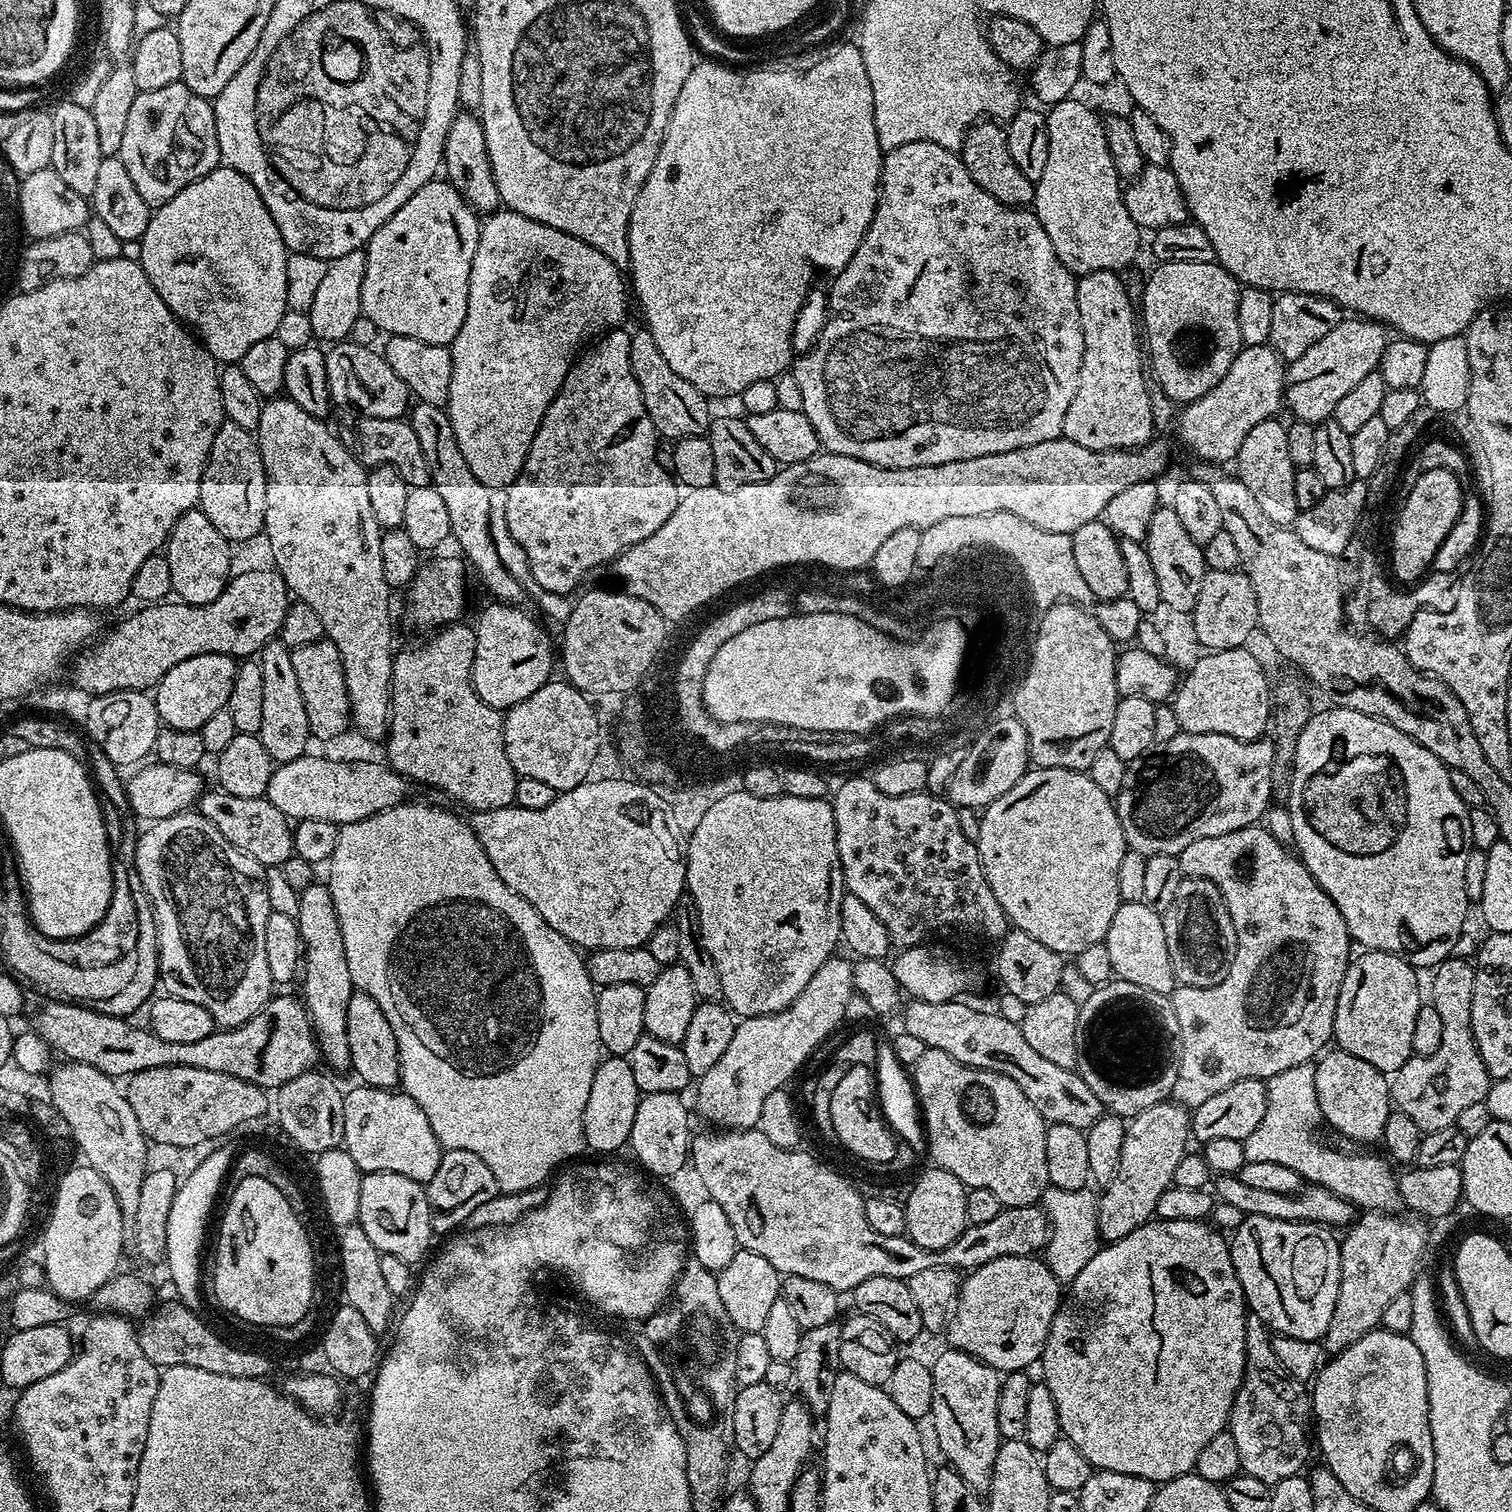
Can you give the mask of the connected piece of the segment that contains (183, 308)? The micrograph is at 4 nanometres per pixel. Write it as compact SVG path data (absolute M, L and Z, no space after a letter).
M221 166L210 174L206 174L201 180L195 180L192 184L186 185L182 191L174 194L174 198L170 198L153 211L150 222L139 240L142 244L139 264L146 278L150 278L150 286L158 290L158 298L166 302L166 306L176 315L177 320L183 322L195 333L206 351L221 365L237 363L242 358L242 354L246 354L246 350L254 346L254 342L262 342L262 338L276 335L278 322L282 322L282 314L289 309L286 298L286 262L289 251L284 246L282 234L278 234L278 226L274 218L270 218L270 210L266 210L266 202L262 202L258 190L254 190L252 183L242 174L238 174L238 170Z

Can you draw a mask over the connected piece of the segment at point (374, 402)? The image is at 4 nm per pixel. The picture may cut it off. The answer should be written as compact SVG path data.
M336 342L329 348L332 349L327 349L324 357L324 365L326 366L328 395L333 405L344 404L349 400L357 408L355 411L361 416L394 418L395 420L401 419L409 411L410 393L406 382L402 382L402 378L398 378L398 374L394 374L394 370L390 370L390 362L386 362L383 355L375 347L367 344Z

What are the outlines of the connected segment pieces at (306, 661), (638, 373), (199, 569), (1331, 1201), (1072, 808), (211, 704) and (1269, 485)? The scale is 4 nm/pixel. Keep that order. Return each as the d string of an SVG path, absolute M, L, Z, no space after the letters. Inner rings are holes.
M326 638L310 642L301 648L292 649L292 661L294 671L298 674L298 686L302 689L302 702L306 702L309 733L320 740L332 740L342 735L352 724L352 707L338 646Z
M647 330L632 332L630 338L630 366L634 378L638 382L638 390L642 390L642 402L646 402L646 414L654 422L657 433L669 442L675 442L691 436L703 436L710 427L708 416L709 397L703 396L686 378L679 376L662 358L662 350L654 343L654 334Z
M199 507L191 508L174 526L168 536L166 555L170 562L173 593L186 604L209 604L222 594L233 575L230 541L214 527Z
M1217 1175L1215 1195L1219 1203L1232 1206L1236 1214L1244 1216L1261 1216L1279 1220L1304 1220L1308 1224L1325 1226L1347 1225L1353 1219L1354 1208L1347 1200L1338 1198L1330 1190L1317 1186L1304 1186L1298 1192L1273 1194L1270 1190L1261 1190L1242 1182L1239 1175ZM1220 1195L1220 1197L1219 1197Z
M1033 767L1025 772L1024 777L1015 786L1006 790L1006 794L1002 794L1002 798L998 798L983 809L980 817L980 833L975 842L982 862L982 870L986 874L986 882L990 882L990 890L994 890L994 898L998 898L998 906L1002 906L1002 910L1015 927L1030 934L1030 938L1038 938L1042 946L1050 946L1050 950L1060 953L1065 958L1075 957L1076 953L1086 950L1086 946L1094 946L1103 941L1104 935L1110 930L1110 922L1114 922L1114 914L1120 909L1122 903L1118 894L1118 865L1122 863L1126 845L1115 803L1105 792L1098 790L1098 786L1094 786L1087 771Z
M209 652L186 658L186 662L178 662L178 666L167 672L154 689L161 721L169 728L197 731L206 718L210 718L210 714L218 714L218 710L227 708L230 690L234 690L237 667L233 657Z
M1273 418L1271 420L1263 420L1258 422L1258 426L1254 426L1254 430L1250 430L1250 434L1246 434L1245 440L1242 441L1242 450L1238 450L1236 459L1234 461L1234 472L1235 475L1239 476L1240 481L1246 486L1250 486L1250 494L1254 494L1255 500L1258 502L1258 506L1262 506L1262 510L1275 524L1282 524L1285 526L1292 526L1296 523L1296 516L1300 513L1300 507L1298 506L1297 500L1294 498L1294 478L1296 477L1296 468L1290 462L1290 449L1286 447L1286 434L1288 433L1287 427L1282 423L1279 424L1279 419Z

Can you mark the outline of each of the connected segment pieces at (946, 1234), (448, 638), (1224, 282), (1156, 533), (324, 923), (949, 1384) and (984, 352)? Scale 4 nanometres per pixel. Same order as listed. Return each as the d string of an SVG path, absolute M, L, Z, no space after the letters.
M931 1167L920 1177L915 1177L910 1198L903 1204L906 1214L904 1230L908 1239L913 1240L918 1246L938 1252L941 1248L950 1246L950 1242L957 1240L969 1225L966 1218L966 1186L945 1168Z
M457 622L445 624L443 628L437 628L425 638L421 644L412 644L409 648L404 648L395 653L392 661L392 706L390 709L390 719L386 733L386 745L388 744L387 763L399 774L407 776L409 781L420 784L429 784L432 788L437 788L440 792L445 792L448 796L453 796L460 804L465 804L472 812L482 810L498 810L499 808L513 807L516 798L517 775L514 766L510 766L510 758L506 758L506 746L504 745L504 716L501 709L492 708L478 694L472 685L472 667L474 666L474 650L476 649L476 629L471 623Z
M1187 260L1157 263L1155 267L1144 284L1144 312L1142 308L1146 352L1152 355L1150 372L1156 375L1161 390L1170 399L1177 400L1177 405L1183 406L1214 390L1214 386L1226 378L1234 358L1240 352L1242 345L1238 334L1238 298L1242 285L1221 264L1215 262Z
M1171 506L1156 509L1154 518L1150 520L1146 547L1158 578L1161 605L1172 612L1191 613L1198 602L1198 590L1202 590L1202 578L1206 571L1204 549L1194 542L1194 538L1190 538L1190 534L1186 534L1182 521L1178 519L1178 514L1174 514Z
M313 882L309 888L299 892L299 898L295 917L303 948L304 1007L312 1019L312 1029L316 1031L323 1063L328 1063L332 1068L347 1069L352 1059L346 1038L346 1006L352 997L354 985L350 978L350 966L346 966L346 946L342 942L342 926L338 926L338 910L334 910L334 898L324 882Z
M956 1346L946 1349L936 1361L931 1361L930 1367L933 1374L930 1421L940 1443L940 1452L974 1491L987 1493L992 1485L994 1458L998 1458L1002 1443L998 1434L1001 1373Z
M906 142L906 146L898 146L894 150L885 152L884 165L880 171L880 197L874 210L874 218L862 238L858 242L858 250L854 250L854 258L846 262L846 266L840 272L835 273L832 289L828 292L828 321L824 324L824 329L820 332L820 337L816 340L816 345L809 350L805 356L797 355L790 371L792 377L798 382L802 389L803 414L814 426L818 434L823 451L833 452L839 456L849 456L858 458L862 462L877 464L879 468L913 468L914 466L938 466L946 462L958 462L966 458L982 458L986 454L1002 454L1006 450L1018 450L1022 446L1034 446L1038 442L1050 442L1061 439L1066 422L1066 410L1070 410L1070 402L1074 402L1074 390L1078 390L1078 374L1082 370L1082 354L1084 353L1084 339L1082 338L1082 322L1078 314L1078 298L1076 297L1077 277L1054 254L1054 246L1050 246L1050 238L1046 235L1046 230L1042 230L1042 222L1036 217L1035 211L1024 206L1013 206L998 202L966 170L964 161L951 148L943 148L934 142Z

